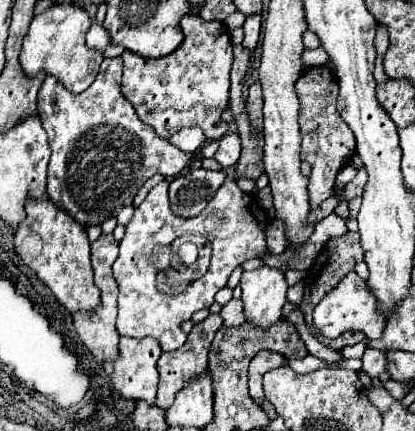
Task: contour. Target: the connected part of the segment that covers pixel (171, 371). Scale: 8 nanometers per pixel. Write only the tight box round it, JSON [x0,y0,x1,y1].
[155,313,223,411]

